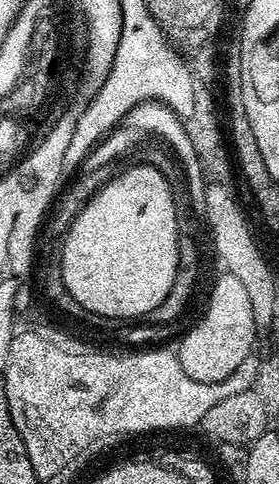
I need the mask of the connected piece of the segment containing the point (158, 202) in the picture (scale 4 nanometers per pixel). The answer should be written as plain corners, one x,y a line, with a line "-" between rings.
131,165
128,171
120,170
115,178
111,179
104,187
98,191
85,205
85,209
81,209
81,213
73,221
73,225
62,236
63,251
61,250
64,283
69,289
69,293
73,295
81,303
81,305
94,314
102,315
104,318
124,319
135,321
140,317
149,314
150,311
157,309
162,302
165,301
166,295
170,291
170,287
174,283
175,274
178,272
178,233
179,227
177,217
174,211
173,193
167,184
165,177
157,168
150,165

